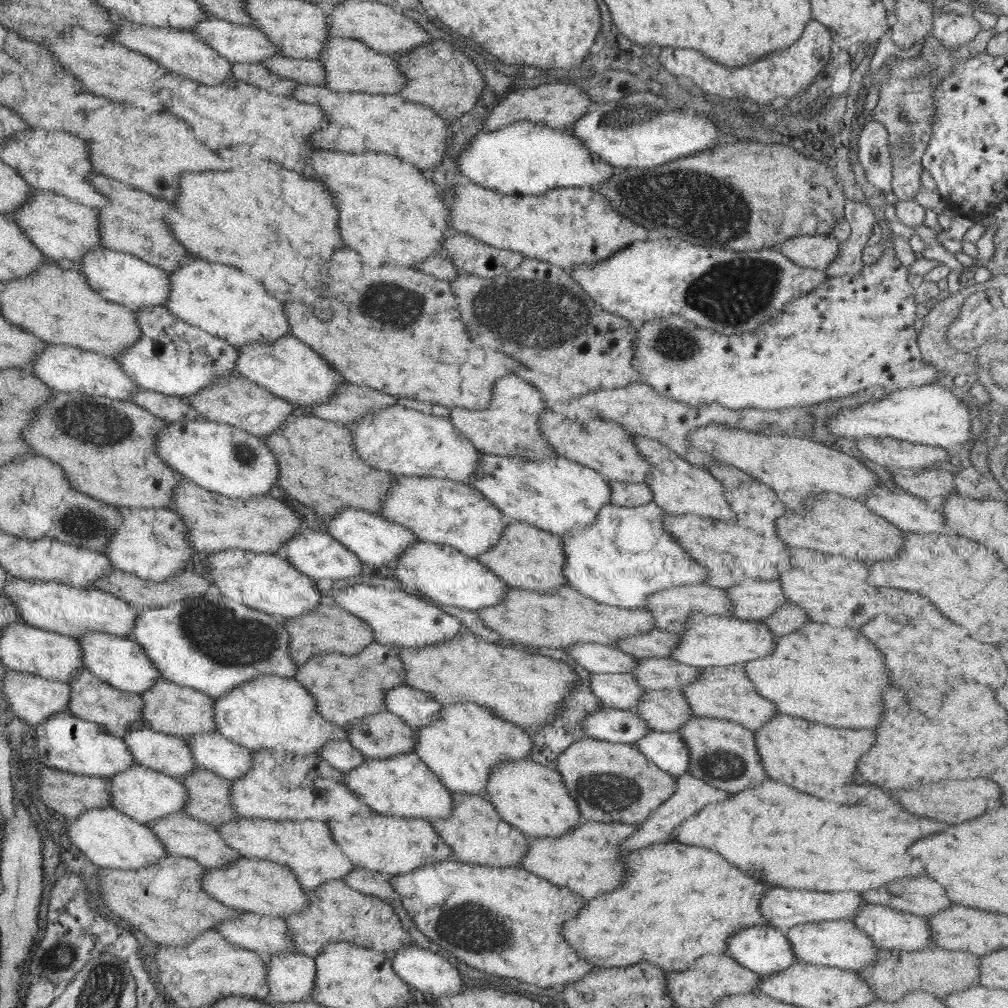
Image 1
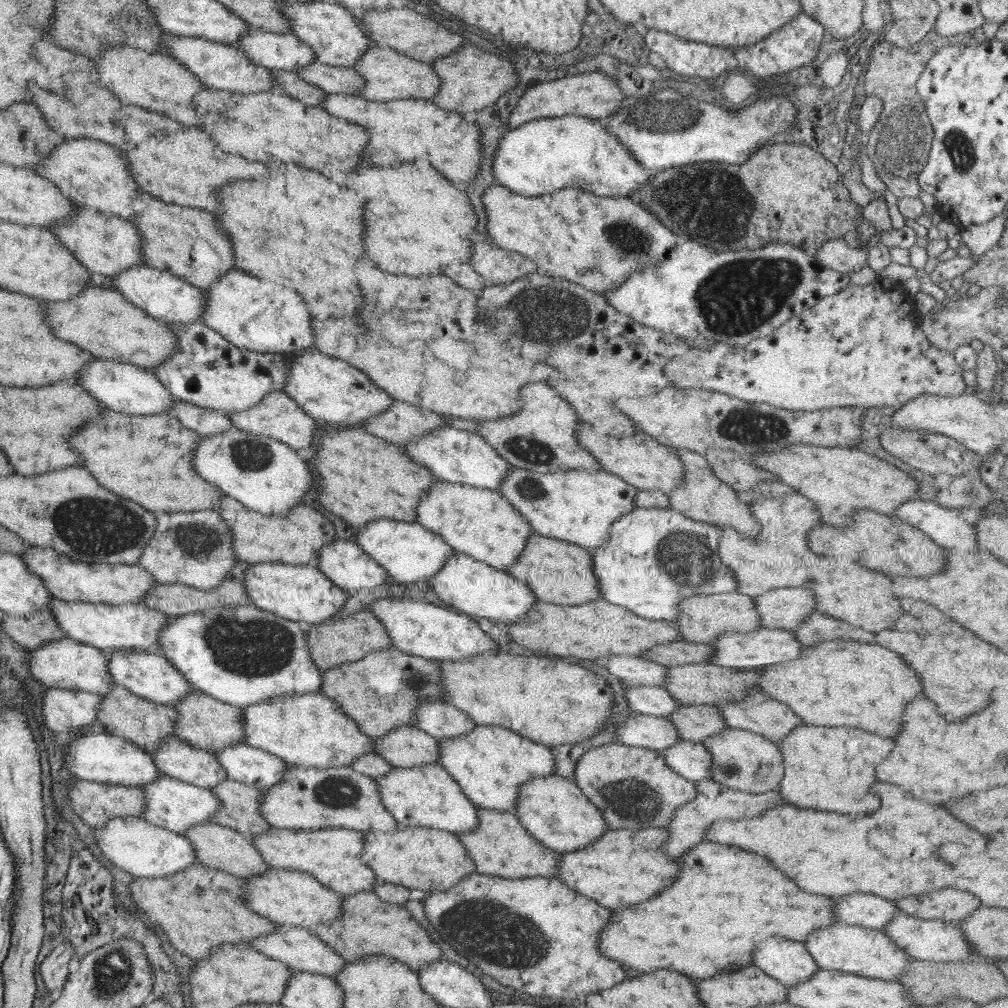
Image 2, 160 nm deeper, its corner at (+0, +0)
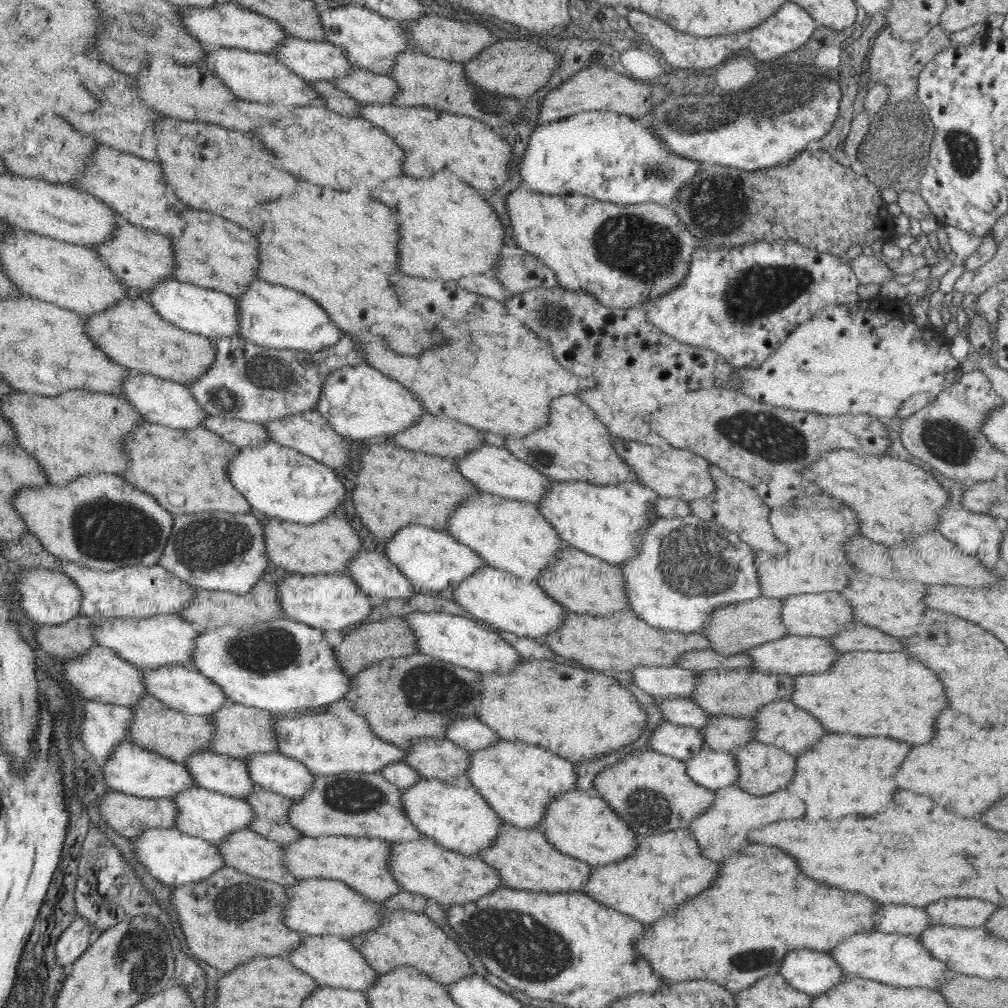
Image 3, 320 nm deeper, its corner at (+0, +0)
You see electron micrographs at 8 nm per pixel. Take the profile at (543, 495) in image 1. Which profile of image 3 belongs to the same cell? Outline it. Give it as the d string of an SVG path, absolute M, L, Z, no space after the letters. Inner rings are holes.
M553 481L536 506L566 544L612 565L622 566L637 555L635 546L639 544L639 530L647 528L658 517L655 504L659 497L640 482L621 481L614 486L602 486Z

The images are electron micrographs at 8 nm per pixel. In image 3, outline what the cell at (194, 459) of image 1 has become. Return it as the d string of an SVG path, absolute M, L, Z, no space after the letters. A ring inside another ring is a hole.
M272 440L240 448L227 471L232 484L251 503L254 513L261 516L314 524L336 514L336 508L346 500L344 475L337 476L337 472L324 463Z

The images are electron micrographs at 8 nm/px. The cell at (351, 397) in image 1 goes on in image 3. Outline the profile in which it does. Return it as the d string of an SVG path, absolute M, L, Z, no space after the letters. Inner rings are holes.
M428 412L410 428L395 433L388 440L408 450L420 451L440 457L446 456L452 459L461 458L469 450L476 450L486 443L483 431L479 431L476 427L470 426L467 423L458 422L454 418L444 415L433 415Z

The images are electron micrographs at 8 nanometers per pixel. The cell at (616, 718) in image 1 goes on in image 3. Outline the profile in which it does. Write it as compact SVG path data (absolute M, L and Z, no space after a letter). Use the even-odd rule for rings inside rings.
M666 720L648 734L652 751L681 761L692 758L706 747L702 730L680 726Z

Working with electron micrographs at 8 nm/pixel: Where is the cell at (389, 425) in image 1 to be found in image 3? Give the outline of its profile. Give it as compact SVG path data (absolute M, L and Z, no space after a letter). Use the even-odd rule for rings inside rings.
M485 443L476 450L469 450L465 456L454 458L453 461L459 467L459 471L477 486L478 490L506 497L508 499L526 501L537 504L545 496L545 490L553 484L550 477L522 462L504 447L488 445Z

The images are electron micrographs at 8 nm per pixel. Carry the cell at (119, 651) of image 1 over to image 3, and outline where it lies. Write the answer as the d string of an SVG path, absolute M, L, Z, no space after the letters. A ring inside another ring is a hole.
M176 664L162 668L142 668L141 670L148 694L179 712L209 717L216 714L216 711L220 711L222 707L226 707L227 704L232 704L224 691L215 682L212 682L211 678L190 666Z

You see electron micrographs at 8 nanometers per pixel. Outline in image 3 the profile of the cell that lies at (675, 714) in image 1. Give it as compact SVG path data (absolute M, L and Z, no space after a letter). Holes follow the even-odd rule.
M711 715L709 723L701 728L706 748L733 752L754 739L755 724L751 719L726 715Z

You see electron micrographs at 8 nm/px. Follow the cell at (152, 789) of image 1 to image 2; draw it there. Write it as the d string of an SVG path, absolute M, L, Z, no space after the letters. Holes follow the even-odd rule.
M168 775L160 776L154 782L142 786L141 789L146 793L147 806L140 818L178 834L184 834L193 826L211 822L213 814L223 806L211 789L194 786L192 783L186 783Z

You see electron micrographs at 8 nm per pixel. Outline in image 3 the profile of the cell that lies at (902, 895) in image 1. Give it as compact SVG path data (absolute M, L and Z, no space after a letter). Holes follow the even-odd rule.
M950 898L924 907L932 925L982 927L996 912L996 904L978 898Z

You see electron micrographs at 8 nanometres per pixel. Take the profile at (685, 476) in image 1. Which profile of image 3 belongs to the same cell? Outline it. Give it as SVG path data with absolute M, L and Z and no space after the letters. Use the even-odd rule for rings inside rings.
M713 463L710 465L709 473L715 482L715 490L706 498L690 500L691 514L701 518L702 521L710 521L716 525L724 526L725 529L732 530L753 551L762 551L773 557L784 555L787 552L787 546L775 537L769 521L772 508L767 505L763 498L760 498L756 490L748 483L734 479Z

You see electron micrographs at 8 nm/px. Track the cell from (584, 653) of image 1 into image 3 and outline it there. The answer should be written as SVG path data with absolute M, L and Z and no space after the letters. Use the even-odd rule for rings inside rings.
M634 666L629 670L633 676L634 684L655 697L657 700L669 698L690 699L697 685L697 672L680 666Z

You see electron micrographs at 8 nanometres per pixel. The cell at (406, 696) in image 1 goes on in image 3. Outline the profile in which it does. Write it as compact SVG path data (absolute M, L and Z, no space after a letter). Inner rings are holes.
M476 717L462 718L451 722L451 725L447 728L445 738L469 751L494 746L502 739L487 723Z

